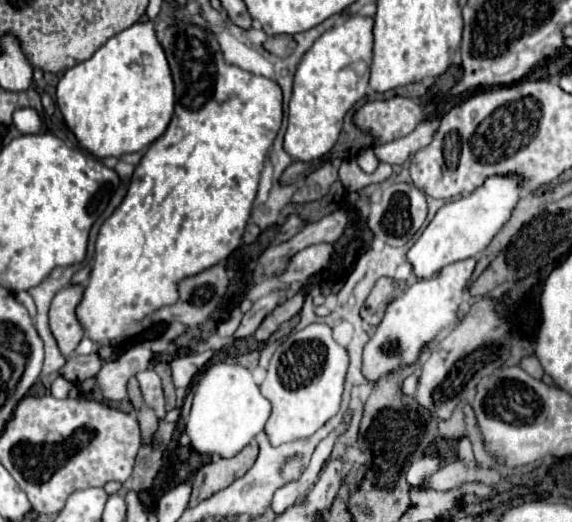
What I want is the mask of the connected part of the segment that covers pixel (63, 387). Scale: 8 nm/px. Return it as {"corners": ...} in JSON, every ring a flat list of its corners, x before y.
{"corners":[[57,377,57,379,51,383,51,395,53,395,53,397,63,399,63,397,67,397,67,393,69,393,69,389,71,389,71,387,73,387,73,385,71,385,67,379]]}

